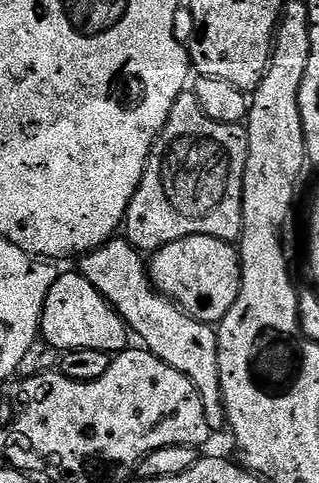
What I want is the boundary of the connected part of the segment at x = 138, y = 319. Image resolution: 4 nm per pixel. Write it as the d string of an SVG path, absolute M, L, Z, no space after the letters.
M116 236L110 242L106 242L104 246L98 246L95 250L82 255L80 266L77 266L78 273L85 276L85 280L89 280L89 284L93 284L93 288L97 288L97 292L101 292L101 296L106 302L115 309L127 324L127 329L132 335L135 334L140 338L142 345L153 356L157 356L161 360L165 360L165 364L169 364L169 368L177 368L177 372L181 372L181 376L189 376L189 380L193 380L193 388L197 388L197 392L201 396L201 404L205 404L205 420L209 420L209 428L212 432L219 432L227 426L227 413L223 407L223 393L221 392L221 364L219 363L219 335L214 325L199 322L186 310L175 305L170 298L166 298L164 294L156 291L155 286L151 282L148 263L145 261L144 255L136 250L126 237Z

